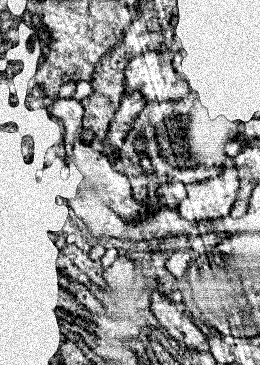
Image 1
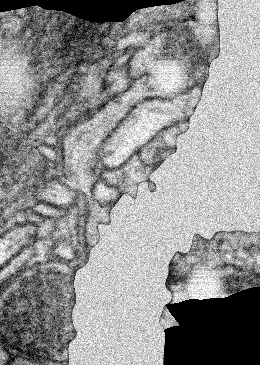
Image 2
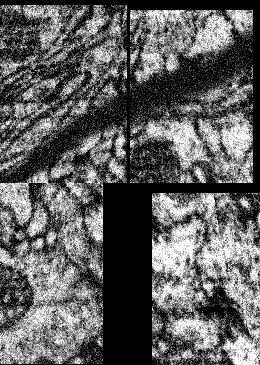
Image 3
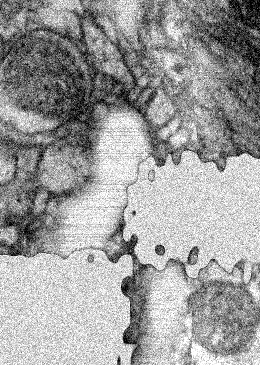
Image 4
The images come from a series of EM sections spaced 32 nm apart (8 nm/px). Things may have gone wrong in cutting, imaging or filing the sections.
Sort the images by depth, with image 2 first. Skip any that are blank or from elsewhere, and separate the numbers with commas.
2, 1, 3, 4

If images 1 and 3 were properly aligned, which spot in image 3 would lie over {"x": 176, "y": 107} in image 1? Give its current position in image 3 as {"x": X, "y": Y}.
{"x": 190, "y": 214}

